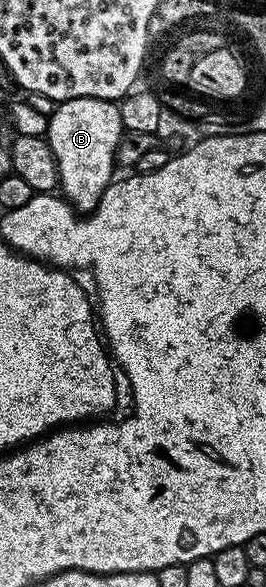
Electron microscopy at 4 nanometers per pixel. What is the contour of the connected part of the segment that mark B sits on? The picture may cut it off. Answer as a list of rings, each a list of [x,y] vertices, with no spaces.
[[[78,96],[68,98],[71,98],[68,102],[63,102],[55,111],[50,111],[45,137],[57,160],[58,189],[62,197],[80,215],[86,216],[97,209],[101,196],[116,177],[115,153],[125,129],[120,107],[112,99]]]

